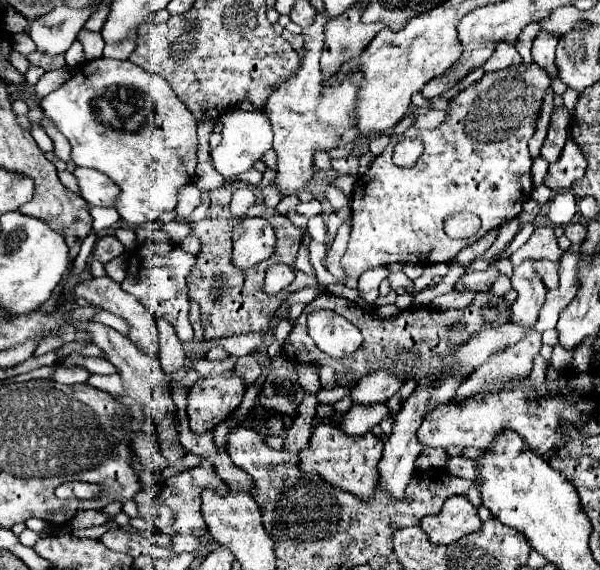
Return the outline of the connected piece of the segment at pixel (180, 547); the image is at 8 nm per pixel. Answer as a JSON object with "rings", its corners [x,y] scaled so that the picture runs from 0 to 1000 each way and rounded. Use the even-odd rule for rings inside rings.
{"rings":[[[293,939],[287,942],[287,967],[307,970],[307,967],[327,967],[327,942],[320,939]]]}

